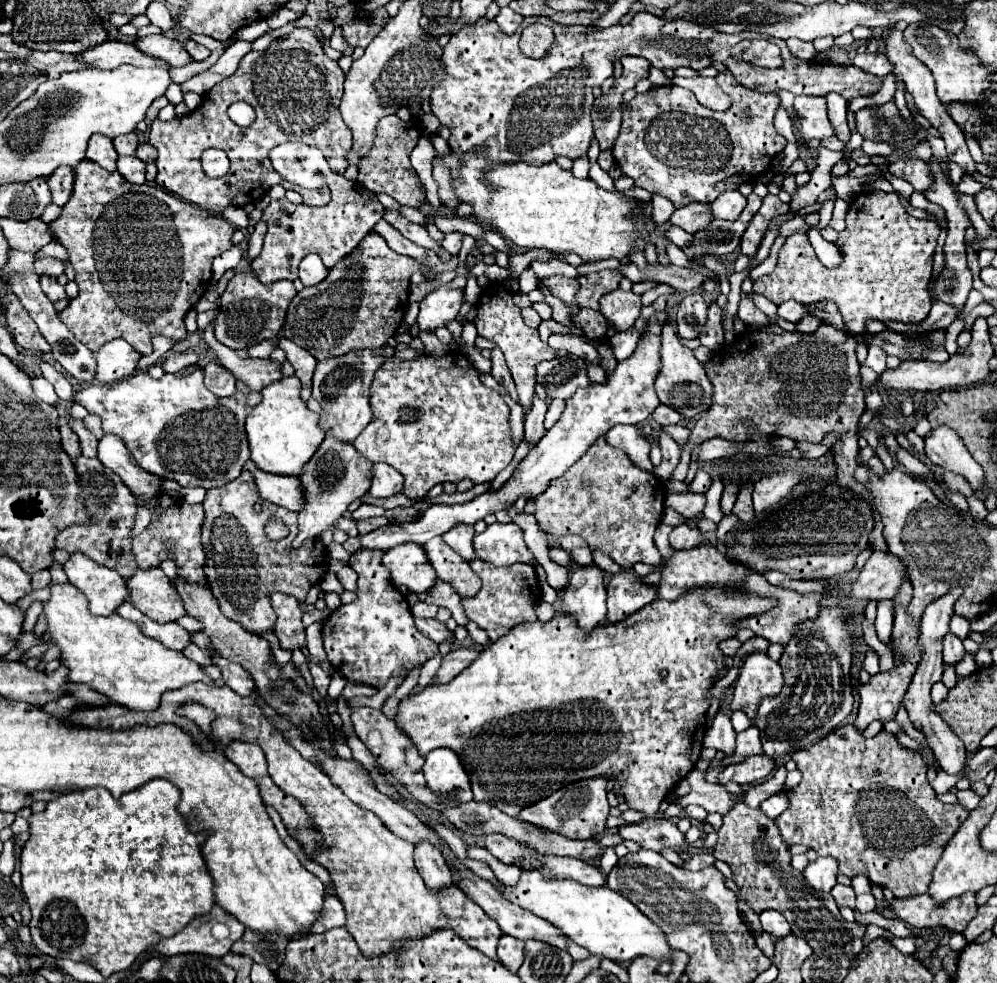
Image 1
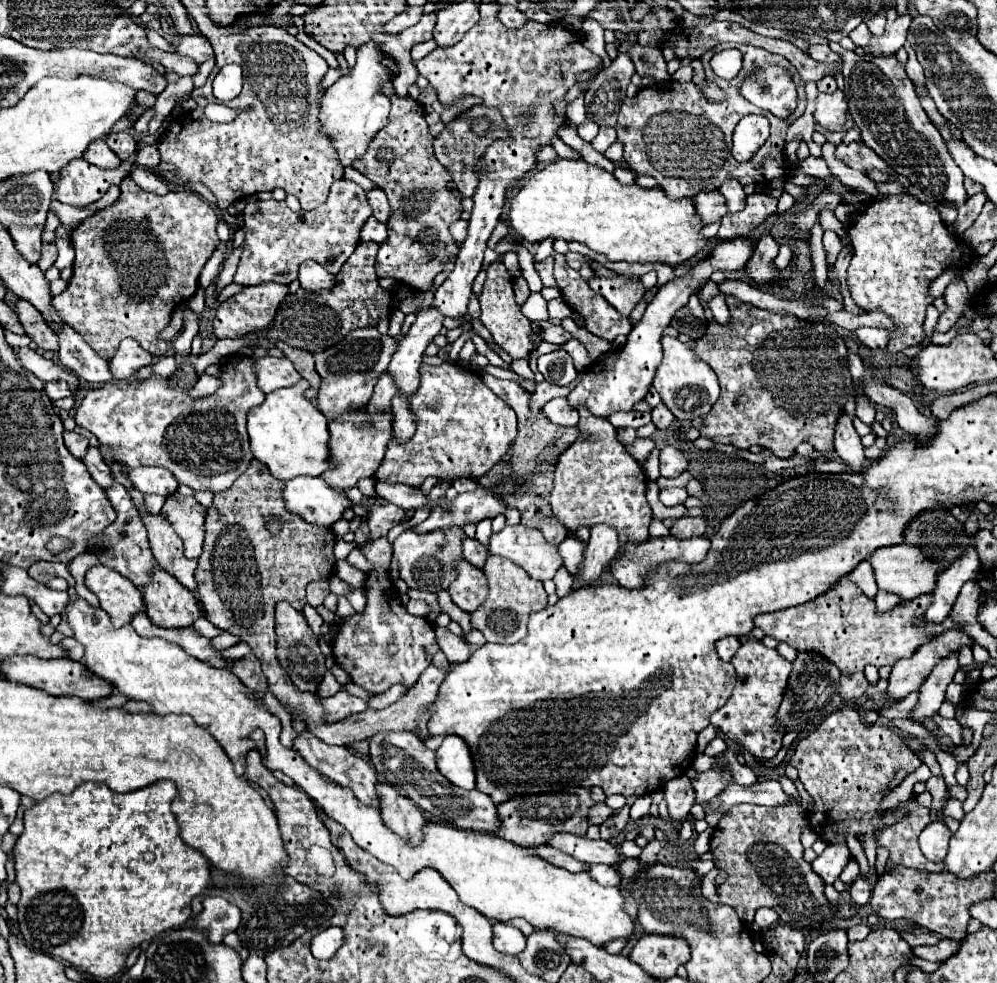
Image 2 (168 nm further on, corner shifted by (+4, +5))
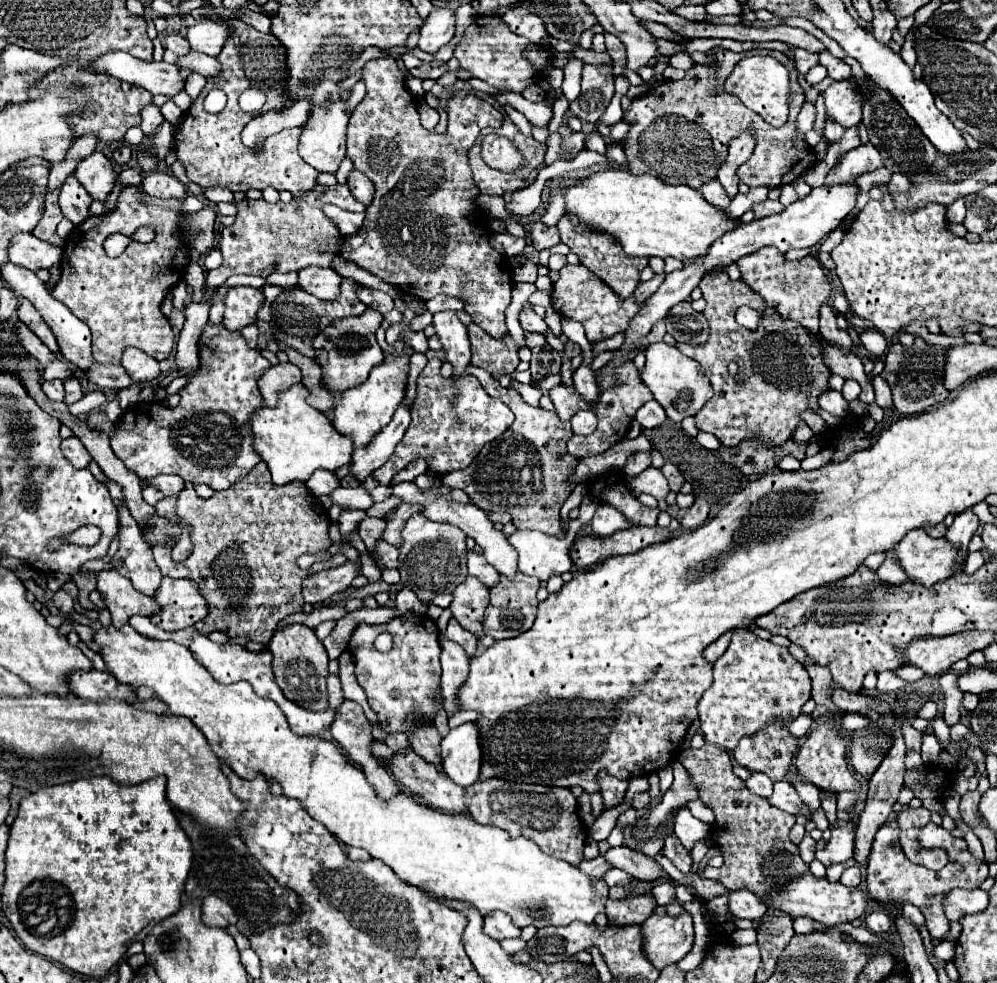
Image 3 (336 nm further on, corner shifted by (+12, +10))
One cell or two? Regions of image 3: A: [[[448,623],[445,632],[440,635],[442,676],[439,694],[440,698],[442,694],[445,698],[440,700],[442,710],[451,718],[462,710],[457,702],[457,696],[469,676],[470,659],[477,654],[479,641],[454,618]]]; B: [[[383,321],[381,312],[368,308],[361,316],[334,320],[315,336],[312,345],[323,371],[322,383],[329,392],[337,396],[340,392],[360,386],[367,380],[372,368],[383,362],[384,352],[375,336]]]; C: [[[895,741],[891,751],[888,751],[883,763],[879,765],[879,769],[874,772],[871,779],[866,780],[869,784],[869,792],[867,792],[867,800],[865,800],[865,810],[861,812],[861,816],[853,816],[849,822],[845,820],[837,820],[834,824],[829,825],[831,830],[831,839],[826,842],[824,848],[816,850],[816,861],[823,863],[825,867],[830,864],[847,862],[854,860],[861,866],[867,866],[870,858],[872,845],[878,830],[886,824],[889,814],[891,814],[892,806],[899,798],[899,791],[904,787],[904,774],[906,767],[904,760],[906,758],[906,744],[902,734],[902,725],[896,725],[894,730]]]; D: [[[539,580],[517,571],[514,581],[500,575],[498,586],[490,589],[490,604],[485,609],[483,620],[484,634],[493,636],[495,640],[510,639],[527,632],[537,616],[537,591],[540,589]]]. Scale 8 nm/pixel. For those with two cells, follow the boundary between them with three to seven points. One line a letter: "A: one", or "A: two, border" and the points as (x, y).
A: two, border (441, 635), (450, 641), (454, 641), (470, 658)
B: one
C: two, border (856, 817), (853, 848), (851, 850), (852, 858)
D: one

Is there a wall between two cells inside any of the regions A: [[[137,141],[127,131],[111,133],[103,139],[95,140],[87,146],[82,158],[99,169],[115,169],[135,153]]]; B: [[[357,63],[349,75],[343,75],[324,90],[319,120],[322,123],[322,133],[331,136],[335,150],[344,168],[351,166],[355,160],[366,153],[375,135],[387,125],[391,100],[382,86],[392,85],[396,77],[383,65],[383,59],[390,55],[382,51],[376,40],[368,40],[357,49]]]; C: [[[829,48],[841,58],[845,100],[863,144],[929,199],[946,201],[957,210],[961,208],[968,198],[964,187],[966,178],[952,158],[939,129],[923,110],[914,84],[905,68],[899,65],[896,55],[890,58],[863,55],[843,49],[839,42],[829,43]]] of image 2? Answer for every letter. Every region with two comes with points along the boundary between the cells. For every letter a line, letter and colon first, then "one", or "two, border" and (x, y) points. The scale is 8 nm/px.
A: two, border (105, 140), (106, 144), (121, 161)
B: one
C: one

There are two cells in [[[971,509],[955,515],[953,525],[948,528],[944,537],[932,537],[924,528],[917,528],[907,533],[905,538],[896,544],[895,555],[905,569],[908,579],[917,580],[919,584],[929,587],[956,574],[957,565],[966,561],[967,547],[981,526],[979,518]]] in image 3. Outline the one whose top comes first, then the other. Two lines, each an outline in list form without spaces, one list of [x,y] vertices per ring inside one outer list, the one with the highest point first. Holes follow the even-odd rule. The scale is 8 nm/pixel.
[[[972,508],[955,515],[953,525],[948,528],[944,538],[967,551],[967,547],[974,534],[979,532],[980,520],[973,513]]]
[[[917,528],[907,533],[905,538],[896,544],[895,555],[899,559],[902,568],[905,569],[908,579],[917,580],[919,584],[929,587],[951,578],[956,574],[956,567],[966,561],[967,551],[953,544],[944,537],[932,537],[925,532],[924,528]]]

